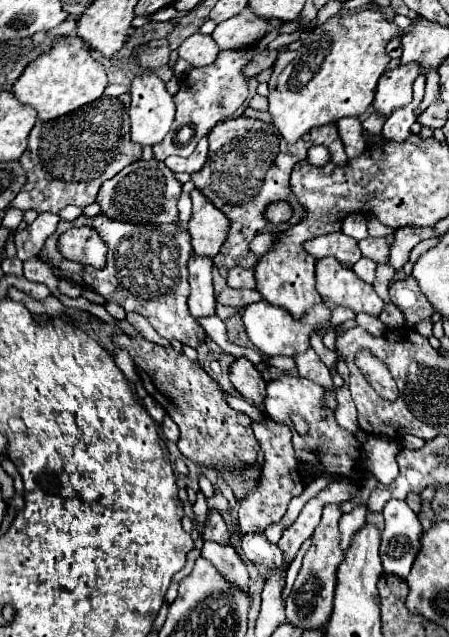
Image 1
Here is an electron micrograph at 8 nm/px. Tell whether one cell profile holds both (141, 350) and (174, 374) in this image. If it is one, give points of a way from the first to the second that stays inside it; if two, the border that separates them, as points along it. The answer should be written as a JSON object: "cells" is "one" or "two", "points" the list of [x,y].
{"cells":"one","points":[[157,360]]}

